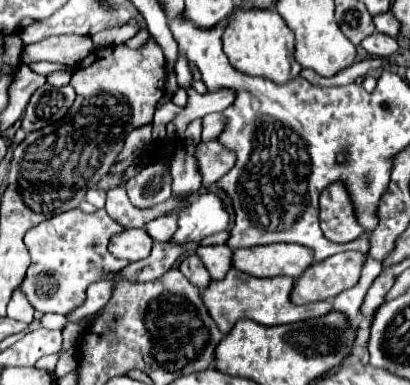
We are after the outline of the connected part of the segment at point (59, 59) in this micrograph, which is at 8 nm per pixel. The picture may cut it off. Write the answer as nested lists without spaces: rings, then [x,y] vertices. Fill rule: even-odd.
[[[57,35],[47,37],[39,43],[31,43],[25,47],[23,63],[31,65],[35,61],[53,61],[53,63],[65,63],[75,67],[87,53],[95,49],[91,37],[83,35]]]

